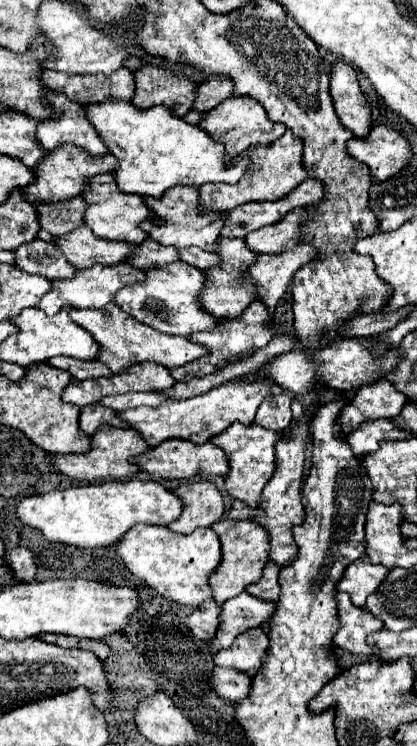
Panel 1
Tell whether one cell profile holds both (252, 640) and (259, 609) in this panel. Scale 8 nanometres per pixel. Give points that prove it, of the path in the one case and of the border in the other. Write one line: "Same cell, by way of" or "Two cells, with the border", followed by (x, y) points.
Two cells, with the border (215, 653), (218, 653), (222, 648), (229, 648), (234, 643), (234, 640), (240, 634), (247, 632), (248, 630), (250, 630), (250, 628), (262, 627)

